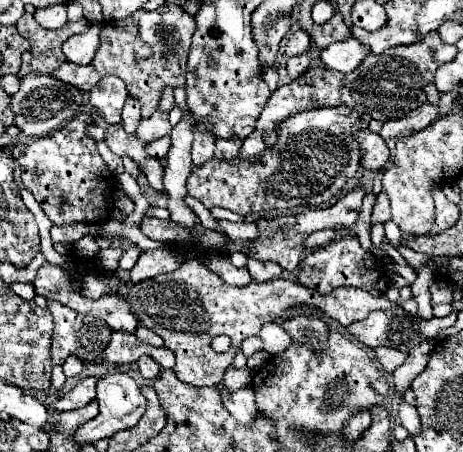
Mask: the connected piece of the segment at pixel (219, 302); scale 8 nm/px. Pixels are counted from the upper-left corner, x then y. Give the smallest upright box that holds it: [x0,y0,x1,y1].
[83,260,397,386]

